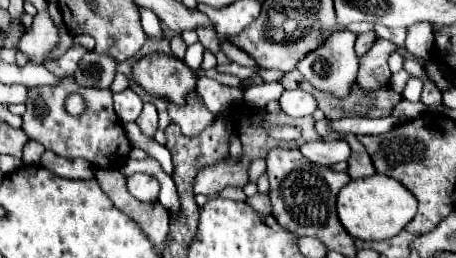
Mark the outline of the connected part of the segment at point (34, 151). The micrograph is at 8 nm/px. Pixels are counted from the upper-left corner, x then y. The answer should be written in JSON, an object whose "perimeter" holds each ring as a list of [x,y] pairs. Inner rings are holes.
{"perimeter":[[[29,140],[23,148],[23,162],[25,164],[39,164],[39,158],[41,158],[43,152],[45,152],[43,144],[39,144],[35,140]]]}

